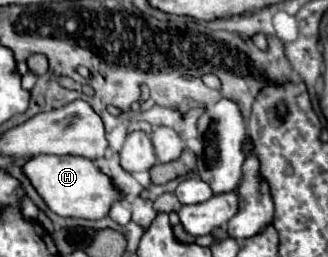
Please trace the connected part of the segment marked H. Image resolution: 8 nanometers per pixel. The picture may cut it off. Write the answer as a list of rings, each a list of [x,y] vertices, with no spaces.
[[[34,156],[30,162],[26,162],[24,172],[48,204],[48,208],[54,210],[58,216],[98,220],[108,216],[110,206],[122,196],[112,178],[108,178],[92,160],[86,160],[82,156]]]

